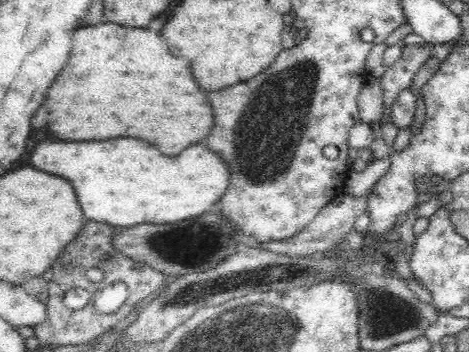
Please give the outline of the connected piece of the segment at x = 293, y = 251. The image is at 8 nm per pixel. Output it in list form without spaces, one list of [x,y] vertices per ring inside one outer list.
[[[373,188],[368,190],[367,193],[361,197],[346,195],[341,203],[329,202],[311,220],[311,223],[308,224],[303,231],[300,231],[298,234],[295,234],[286,240],[267,242],[264,244],[263,248],[288,257],[301,257],[319,255],[336,247],[336,244],[343,241],[348,231],[353,228],[356,218],[361,214],[364,214],[367,205],[367,196],[371,193],[372,189]]]

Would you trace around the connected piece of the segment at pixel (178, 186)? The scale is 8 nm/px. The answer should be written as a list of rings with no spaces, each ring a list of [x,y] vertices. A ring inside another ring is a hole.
[[[134,138],[106,142],[42,142],[30,164],[72,183],[87,221],[128,228],[139,224],[168,224],[207,213],[228,188],[228,166],[202,144],[166,158],[154,146]]]

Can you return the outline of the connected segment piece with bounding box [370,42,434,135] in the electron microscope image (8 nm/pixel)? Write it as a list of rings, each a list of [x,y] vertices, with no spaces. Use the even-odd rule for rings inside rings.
[[[426,42],[424,46],[404,46],[400,58],[388,67],[381,76],[384,112],[382,112],[382,120],[370,122],[372,131],[376,132],[377,135],[380,133],[382,123],[391,123],[392,103],[396,100],[398,92],[408,89],[408,86],[412,84],[416,72],[418,72],[426,60],[431,58],[430,51],[433,46],[434,44],[429,42]]]

